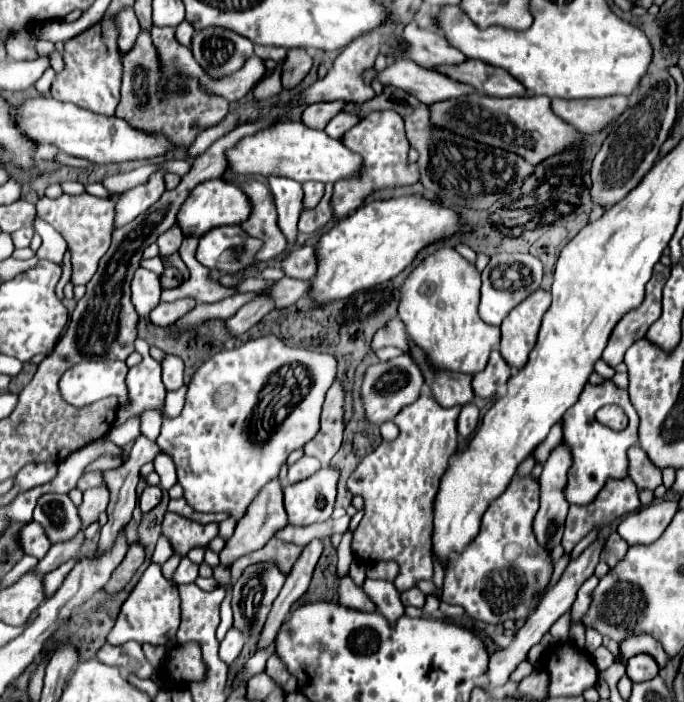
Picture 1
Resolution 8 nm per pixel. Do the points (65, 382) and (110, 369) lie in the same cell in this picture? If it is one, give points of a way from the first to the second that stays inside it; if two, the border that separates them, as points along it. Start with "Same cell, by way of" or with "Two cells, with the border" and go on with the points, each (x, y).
Same cell, by way of (107, 376)

